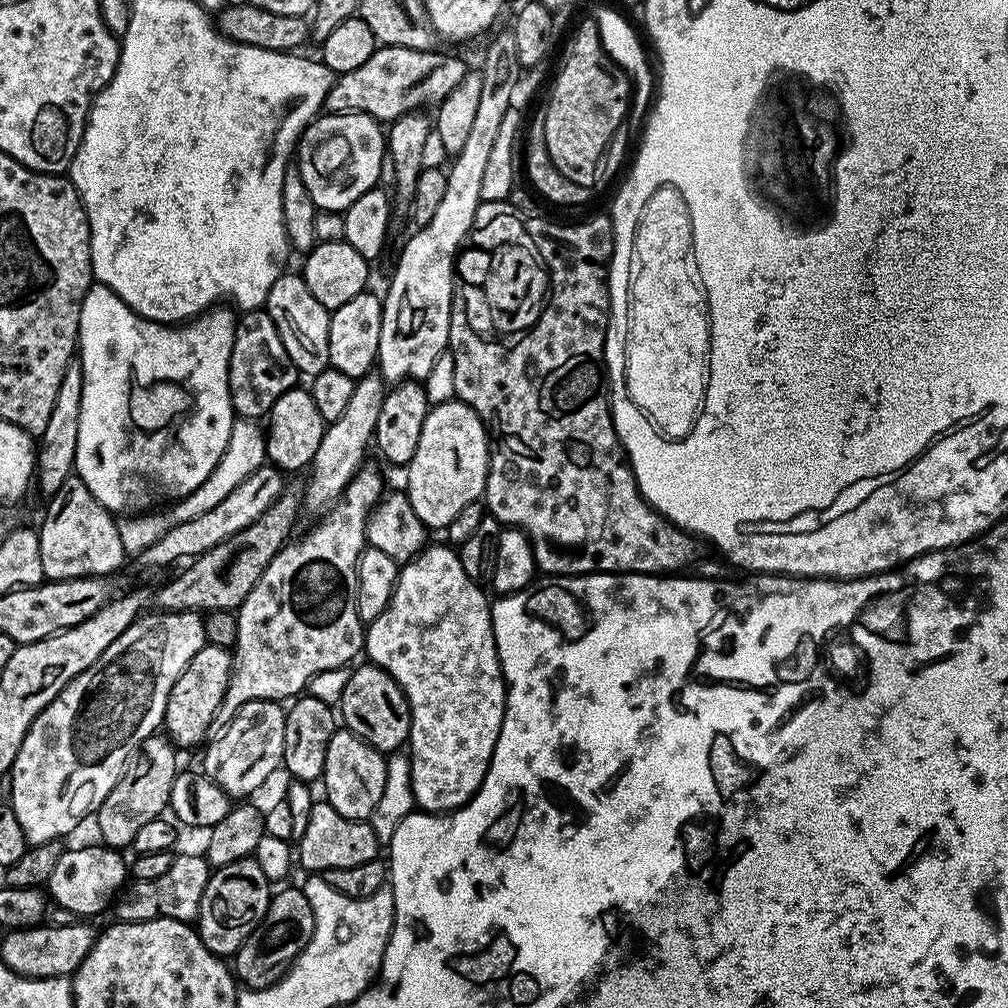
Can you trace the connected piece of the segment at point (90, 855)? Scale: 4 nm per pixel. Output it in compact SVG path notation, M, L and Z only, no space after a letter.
M99 845L82 850L65 849L46 885L53 903L80 918L92 918L113 903L128 878L128 864L117 849Z

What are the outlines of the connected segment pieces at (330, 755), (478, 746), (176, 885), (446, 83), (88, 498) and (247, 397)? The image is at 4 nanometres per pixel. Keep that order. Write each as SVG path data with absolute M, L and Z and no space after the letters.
M336 731L330 738L330 746L326 746L326 762L322 777L324 792L328 795L325 796L326 802L346 818L367 821L374 806L378 806L378 798L382 798L382 790L386 786L387 765L385 753L371 748L353 732Z
M444 542L434 544L425 547L419 556L409 560L407 564L401 567L400 576L396 579L396 589L386 606L386 610L382 610L382 614L378 614L378 618L374 618L367 625L364 633L363 651L366 653L366 656L368 652L367 659L371 663L377 664L382 670L386 670L391 674L394 682L400 684L400 688L408 699L408 709L410 710L412 725L410 726L406 752L408 755L408 765L410 766L412 799L415 807L426 812L443 814L453 812L454 809L467 804L486 778L488 767L494 754L494 746L498 742L498 734L502 730L502 722L504 721L504 693L506 685L504 682L504 671L500 669L500 659L498 658L498 650L494 642L494 634L492 633L490 600L489 597L484 597L485 589L473 582L466 574L466 570L462 570L462 562L455 547L449 546Z
M173 855L172 865L170 870L166 870L166 874L161 874L153 880L136 880L123 889L122 895L114 904L115 919L125 924L157 920L159 916L185 922L195 921L200 915L202 894L206 890L209 875L210 865L203 855Z
M393 44L377 47L376 52L370 54L370 58L366 58L366 62L362 62L362 66L358 66L358 70L341 72L333 79L330 94L326 94L324 99L324 108L332 114L349 110L365 112L375 120L391 122L400 116L405 116L407 112L427 109L427 104L440 105L448 97L450 90L454 90L454 86L458 86L458 82L462 82L462 78L470 71L470 68L469 65L464 65L458 57L443 56L442 53L436 51L423 52L417 48L403 48Z
M73 474L47 501L44 521L38 524L42 570L48 580L69 580L79 576L111 577L124 560L124 540L113 513L100 505L90 490Z
M248 310L237 319L234 334L234 350L230 354L228 367L228 389L232 395L232 411L240 418L264 418L272 411L274 402L286 394L286 390L297 387L298 373L290 354L286 354L286 346L282 346L282 338L278 334L278 326L274 326L274 318L266 310Z

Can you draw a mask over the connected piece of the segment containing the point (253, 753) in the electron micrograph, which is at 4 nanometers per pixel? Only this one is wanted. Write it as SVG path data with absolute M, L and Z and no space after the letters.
M255 700L246 702L236 713L228 727L211 741L208 753L204 756L203 771L211 776L229 798L248 798L251 792L256 792L272 776L275 768L281 767L284 759L284 714L285 709L274 700Z

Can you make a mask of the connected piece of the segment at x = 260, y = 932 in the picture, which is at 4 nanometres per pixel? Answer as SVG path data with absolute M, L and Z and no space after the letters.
M299 887L277 891L268 904L268 913L264 915L262 922L258 922L250 938L242 942L235 954L235 979L249 988L269 988L285 976L293 960L308 945L313 934L312 907L304 891Z

